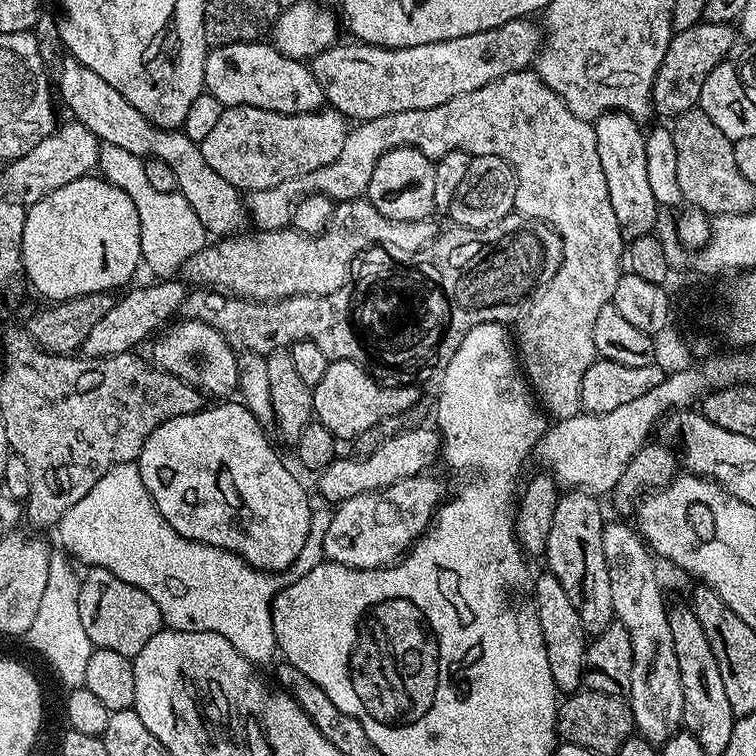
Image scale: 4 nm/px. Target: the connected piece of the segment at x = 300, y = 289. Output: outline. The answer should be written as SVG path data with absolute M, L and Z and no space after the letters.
M366 198L342 200L333 207L332 217L322 232L305 234L289 226L269 232L256 230L253 236L233 234L220 238L205 244L194 258L187 260L182 276L189 285L223 290L247 300L321 296L345 287L349 283L348 271L352 263L375 244L385 244L400 252L420 252L427 244L429 247L438 235L438 228L432 223L431 219L391 220L386 214L378 214Z

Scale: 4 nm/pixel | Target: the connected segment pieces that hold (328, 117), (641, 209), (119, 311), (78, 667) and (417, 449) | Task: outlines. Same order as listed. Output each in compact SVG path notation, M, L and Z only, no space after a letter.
M234 106L225 108L222 118L214 125L211 134L202 138L200 149L202 158L230 186L241 193L251 194L258 190L266 190L278 186L282 182L290 182L299 176L310 174L314 170L322 170L322 166L330 166L342 154L342 146L350 131L349 121L342 113L335 110L321 110L306 114L278 114L270 110L262 110L254 106Z
M607 112L594 122L598 158L602 162L602 174L606 174L606 190L610 194L610 206L618 217L618 226L625 241L649 235L658 219L658 205L646 175L646 135L641 121L628 112Z
M164 278L152 283L156 284L148 284L145 288L129 287L123 293L125 296L121 300L117 299L110 310L106 310L106 318L102 318L102 322L97 322L94 330L90 330L82 349L83 355L98 358L133 351L137 347L135 344L142 343L144 339L147 341L173 319L172 315L179 313L186 295L185 285L176 278Z
M56 550L50 555L50 568L46 574L46 591L42 593L42 603L38 606L38 615L26 633L26 640L32 643L32 648L56 671L56 676L65 684L65 689L83 688L86 678L86 665L90 663L93 647L90 638L86 638L86 630L82 630L82 617L78 615L78 590L81 577L76 576L72 569L73 561L63 551Z
M409 426L405 432L399 432L394 438L375 445L372 451L361 455L361 460L343 460L337 458L319 473L320 492L328 502L349 500L358 494L377 492L379 488L390 486L399 480L418 476L429 471L428 468L442 456L440 433L435 427L416 428Z

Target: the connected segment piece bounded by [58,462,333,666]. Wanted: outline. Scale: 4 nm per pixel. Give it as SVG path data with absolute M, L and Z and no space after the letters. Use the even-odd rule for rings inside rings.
M133 462L106 470L106 474L102 474L102 478L94 482L90 494L86 494L86 498L79 502L74 502L74 506L70 506L66 514L62 514L58 525L59 547L69 557L77 561L80 559L84 566L105 568L122 582L130 582L130 586L146 590L146 594L154 598L165 625L171 631L222 634L226 642L230 642L230 646L234 646L234 650L242 654L242 658L263 666L278 652L276 635L272 629L272 599L286 586L298 582L298 578L310 574L314 566L325 563L324 539L326 530L330 530L332 513L331 507L313 507L310 534L306 534L306 546L302 546L298 558L294 558L292 565L282 572L263 572L247 564L238 554L178 534L178 530L174 530L174 526L170 526L170 522L166 522L166 518L162 518L162 514L156 509L152 495L142 482L139 463Z

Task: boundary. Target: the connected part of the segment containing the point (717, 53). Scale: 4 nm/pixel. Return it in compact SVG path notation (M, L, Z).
M704 21L675 33L651 88L653 113L657 117L660 115L666 120L673 120L697 107L707 75L729 57L727 54L734 44L734 38L736 32L731 25Z

